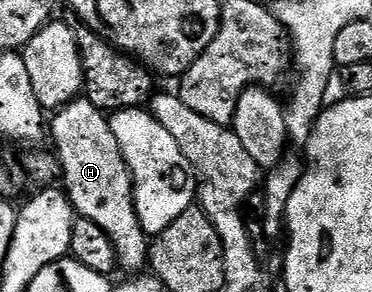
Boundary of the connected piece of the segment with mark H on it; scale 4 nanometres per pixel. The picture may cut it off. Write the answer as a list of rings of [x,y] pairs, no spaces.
[[[77,98],[71,100],[65,108],[59,109],[56,116],[50,120],[50,140],[56,143],[54,155],[58,161],[58,172],[64,181],[62,187],[68,194],[68,200],[72,207],[83,219],[90,222],[98,222],[102,230],[110,238],[110,242],[116,251],[116,262],[121,269],[125,268],[125,273],[140,274],[149,267],[148,250],[150,247],[150,237],[144,231],[142,222],[136,213],[136,193],[132,182],[132,172],[128,168],[126,158],[118,146],[118,138],[114,138],[112,133],[111,119],[106,112],[91,103],[87,98]]]

